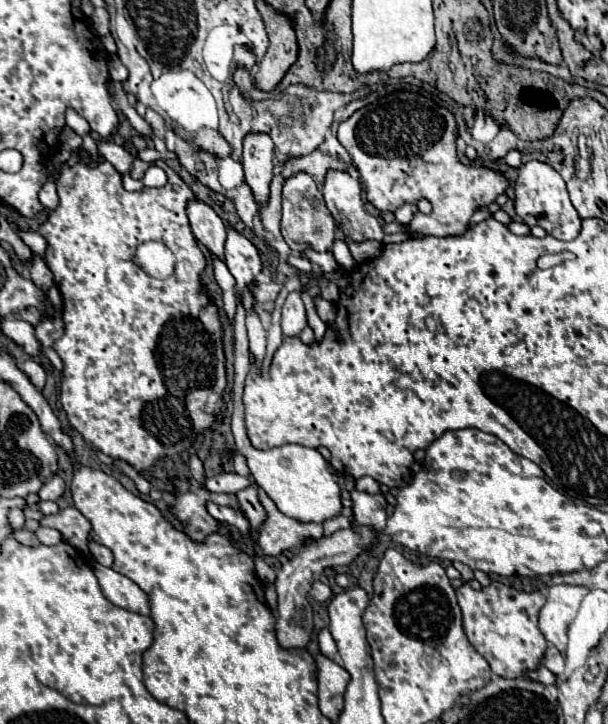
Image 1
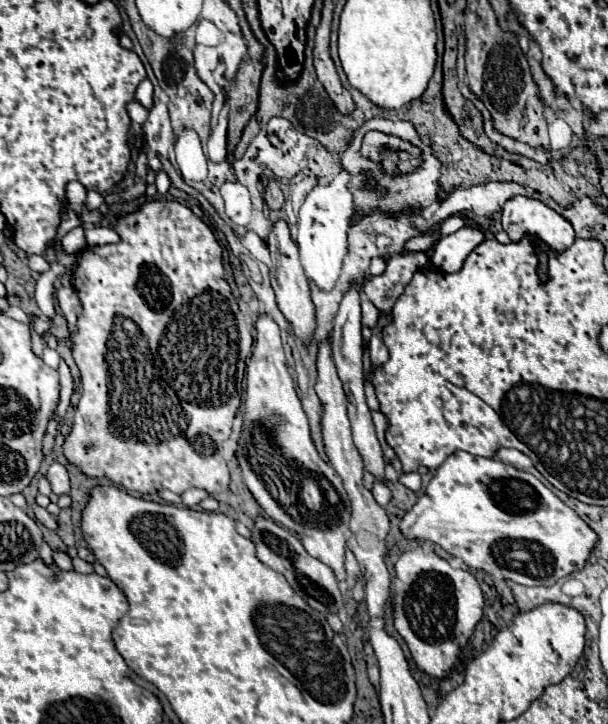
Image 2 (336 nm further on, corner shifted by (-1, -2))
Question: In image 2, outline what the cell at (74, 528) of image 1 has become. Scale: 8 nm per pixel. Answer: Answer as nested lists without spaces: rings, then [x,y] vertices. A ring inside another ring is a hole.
[[[35,506],[33,508],[33,512],[35,512],[35,518],[43,524],[43,526],[47,526],[47,528],[51,528],[51,530],[55,530],[57,528],[57,522],[55,522],[55,518],[45,510],[45,508],[41,508],[41,506]]]

